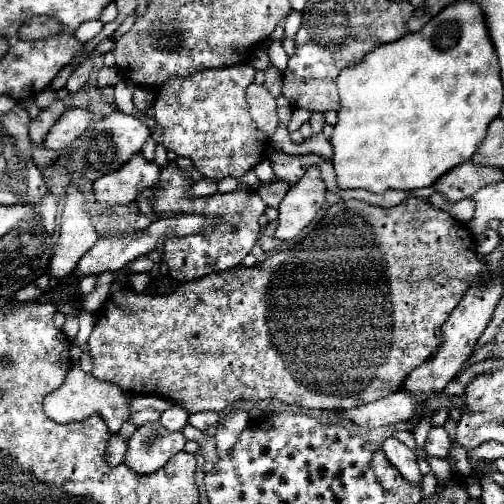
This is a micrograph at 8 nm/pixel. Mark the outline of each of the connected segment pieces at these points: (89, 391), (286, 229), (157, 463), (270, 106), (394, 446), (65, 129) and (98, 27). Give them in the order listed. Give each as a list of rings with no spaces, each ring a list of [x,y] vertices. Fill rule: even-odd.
[[[73,364],[63,380],[63,384],[49,392],[45,398],[43,398],[43,410],[45,414],[55,420],[55,422],[61,422],[61,424],[69,424],[69,422],[81,422],[93,414],[101,416],[105,420],[105,424],[109,426],[109,432],[115,434],[121,424],[131,416],[129,412],[129,400],[131,400],[131,394],[123,392],[119,386],[111,384],[111,382],[101,382],[97,378],[93,378],[91,374],[85,374],[81,370],[79,364]]]
[[[309,166],[305,176],[289,188],[279,204],[279,228],[275,230],[275,238],[291,240],[307,228],[323,208],[325,192],[319,166]]]
[[[147,422],[139,426],[127,444],[125,466],[137,474],[151,474],[165,466],[185,446],[181,432],[169,432],[161,422]]]
[[[251,84],[247,88],[247,104],[249,104],[251,118],[255,120],[259,130],[263,130],[267,136],[273,136],[277,128],[277,106],[269,90],[265,86]]]
[[[387,438],[383,442],[383,452],[387,456],[387,460],[401,472],[401,476],[405,476],[409,482],[419,484],[421,482],[421,472],[417,468],[415,462],[415,452],[409,450],[401,440],[397,438]]]
[[[69,108],[59,118],[59,122],[51,128],[47,134],[45,146],[51,150],[65,150],[73,144],[73,140],[81,138],[87,132],[87,126],[91,122],[91,114],[83,108]]]
[[[91,20],[91,22],[83,22],[83,26],[79,26],[79,30],[75,32],[75,38],[79,38],[81,42],[91,42],[101,30],[103,30],[103,22],[101,20]]]

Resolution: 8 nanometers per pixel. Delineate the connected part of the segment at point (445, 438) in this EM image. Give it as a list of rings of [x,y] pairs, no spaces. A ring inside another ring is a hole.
[[[445,426],[433,428],[429,432],[429,438],[425,442],[425,450],[429,456],[437,456],[437,458],[447,458],[449,456],[449,448],[451,448],[451,440],[447,434]]]

